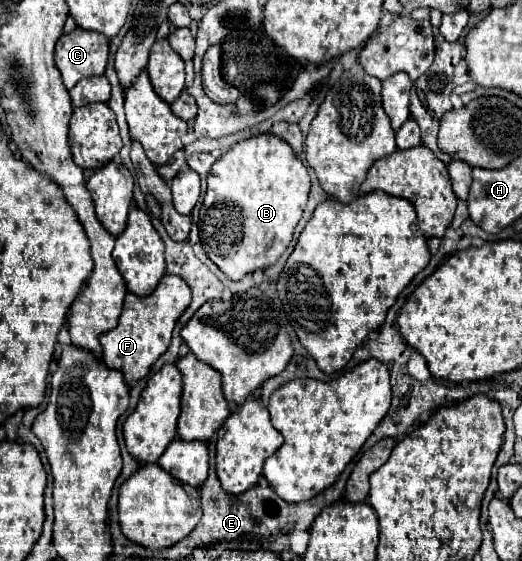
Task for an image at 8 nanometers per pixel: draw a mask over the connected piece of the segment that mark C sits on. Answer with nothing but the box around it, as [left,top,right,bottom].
[56,28,108,90]

